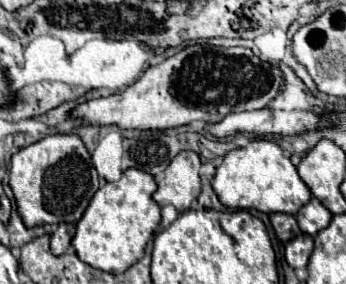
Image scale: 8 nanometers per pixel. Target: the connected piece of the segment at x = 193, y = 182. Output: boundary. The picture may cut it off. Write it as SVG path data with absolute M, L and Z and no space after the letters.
M179 152L173 162L167 166L163 180L159 182L153 200L163 206L173 206L179 212L191 208L191 202L197 200L201 192L199 180L199 156L197 152Z

